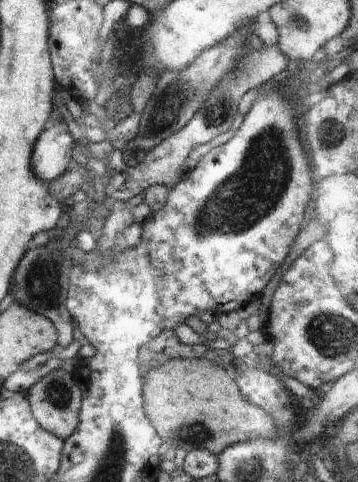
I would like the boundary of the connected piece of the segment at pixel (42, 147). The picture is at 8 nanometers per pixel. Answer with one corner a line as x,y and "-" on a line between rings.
49,121
46,128
37,138
35,147
33,148
31,165
33,166
35,175
41,181
48,184
50,181
62,176
68,170
68,164
70,164
70,158
72,158
73,144
74,139
67,129
66,121
64,125

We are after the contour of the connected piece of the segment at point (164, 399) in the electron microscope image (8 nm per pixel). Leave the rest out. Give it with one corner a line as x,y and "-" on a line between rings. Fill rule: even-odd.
184,353
177,358
163,360
159,367
152,367
146,377
142,377
142,382
144,408
151,425
163,442
170,447
176,446
183,452
190,451
192,448
206,448
206,438
208,438
208,450
218,456
234,442
256,436
272,438
275,431
270,416
260,407
242,398
238,385
233,381
228,369
203,357
189,357

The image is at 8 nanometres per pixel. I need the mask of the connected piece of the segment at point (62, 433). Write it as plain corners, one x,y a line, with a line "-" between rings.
61,366
60,370
49,372
25,393
34,420
46,432
55,434
59,440
65,441
78,428
82,393
78,388
71,368

